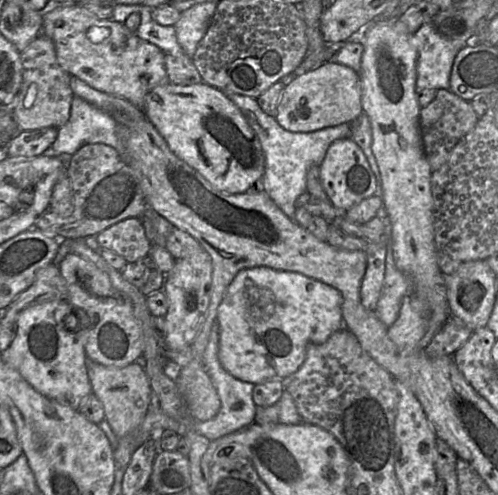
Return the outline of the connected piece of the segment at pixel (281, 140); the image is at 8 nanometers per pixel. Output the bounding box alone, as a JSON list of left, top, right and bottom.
[227,94,351,220]

